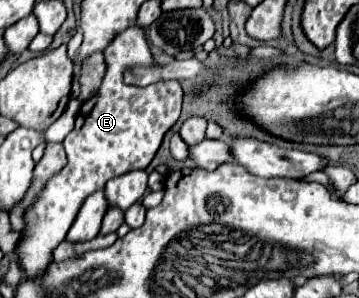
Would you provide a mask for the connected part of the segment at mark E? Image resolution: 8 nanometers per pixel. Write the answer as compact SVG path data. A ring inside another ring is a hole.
M128 27L120 31L104 49L104 57L108 71L100 91L82 103L76 127L64 139L68 165L60 175L54 175L48 181L36 205L26 215L26 229L22 231L24 239L20 239L16 251L26 277L36 277L46 271L54 247L64 241L88 193L102 189L112 177L124 175L132 169L146 169L162 145L166 131L172 129L180 117L182 87L178 81L158 81L148 87L128 87L122 81L122 73L128 67L154 63L144 29Z

